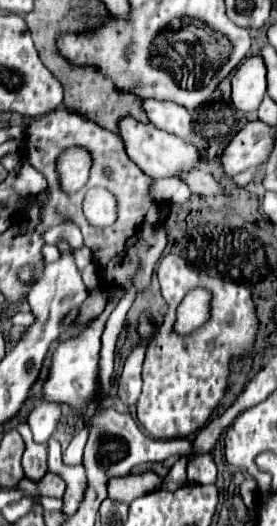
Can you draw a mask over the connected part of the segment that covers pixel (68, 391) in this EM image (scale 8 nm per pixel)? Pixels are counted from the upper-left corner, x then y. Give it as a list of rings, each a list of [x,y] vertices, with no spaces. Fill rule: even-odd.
[[[103,314],[87,328],[83,328],[83,332],[71,340],[65,340],[57,346],[55,354],[53,354],[53,366],[51,366],[51,376],[45,382],[43,388],[43,400],[45,402],[65,402],[69,406],[81,408],[83,404],[87,404],[89,398],[93,398],[95,390],[97,390],[97,362],[99,362],[99,338],[103,334],[107,318],[103,318]]]

